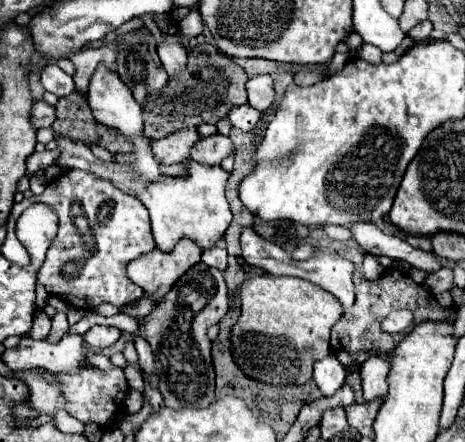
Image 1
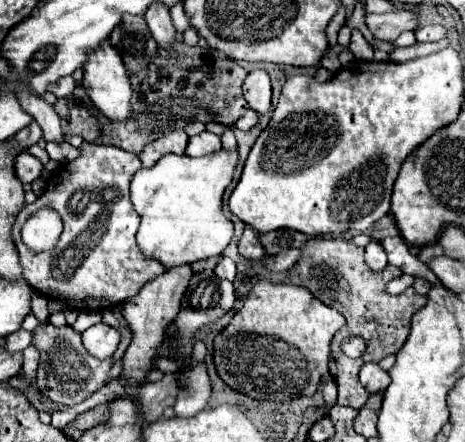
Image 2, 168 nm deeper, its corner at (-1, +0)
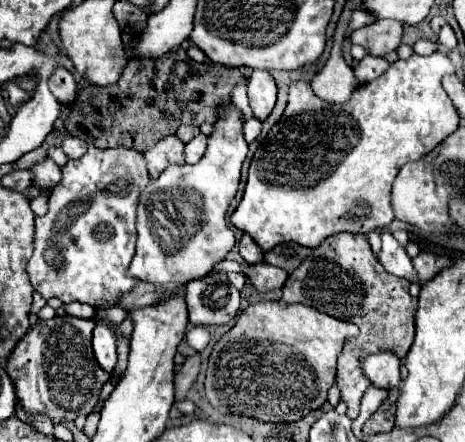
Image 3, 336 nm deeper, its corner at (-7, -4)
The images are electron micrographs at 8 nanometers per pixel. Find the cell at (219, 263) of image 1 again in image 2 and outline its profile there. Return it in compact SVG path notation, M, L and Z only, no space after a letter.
M222 258L220 260L220 264L216 266L216 270L214 270L220 278L226 278L226 280L234 280L234 276L236 276L236 266L234 266L234 262L230 260L230 258Z

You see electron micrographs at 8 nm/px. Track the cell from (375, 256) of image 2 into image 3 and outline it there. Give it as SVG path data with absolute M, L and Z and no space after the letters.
M390 232L382 234L382 250L378 252L378 260L386 272L406 278L408 282L416 282L416 284L424 286L424 282L418 280L418 274L412 266L412 260L406 254L406 250L392 238Z

